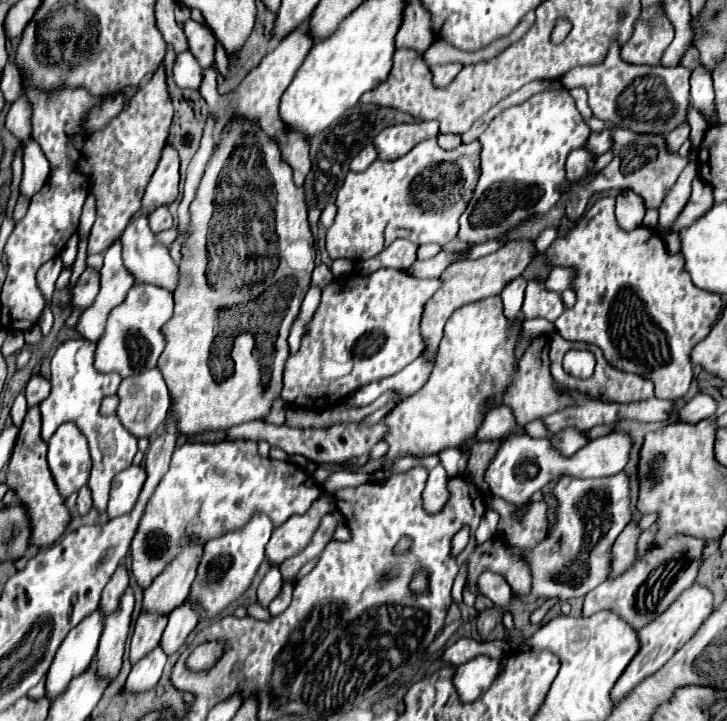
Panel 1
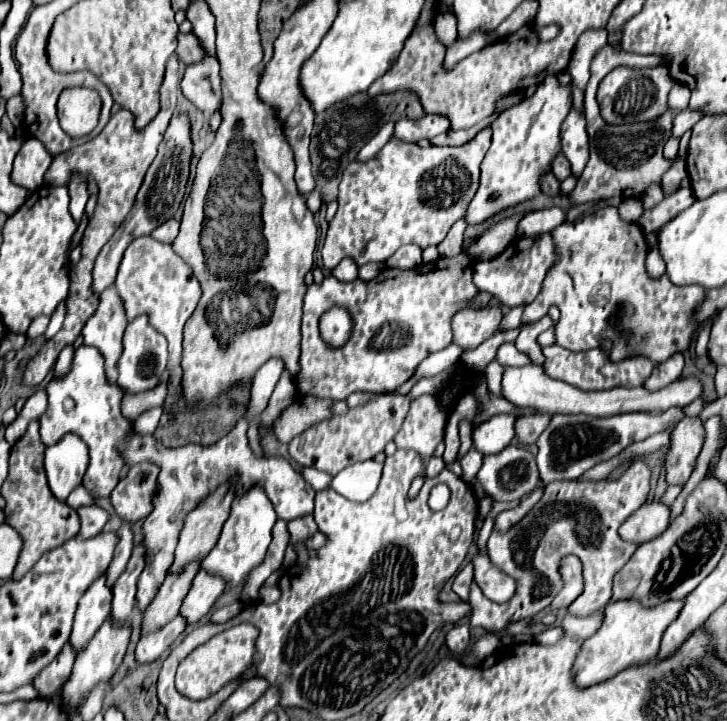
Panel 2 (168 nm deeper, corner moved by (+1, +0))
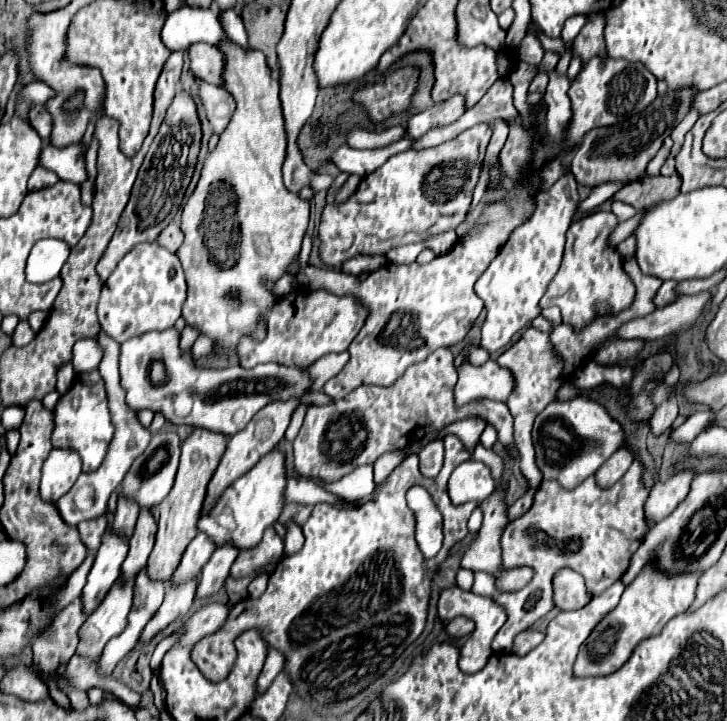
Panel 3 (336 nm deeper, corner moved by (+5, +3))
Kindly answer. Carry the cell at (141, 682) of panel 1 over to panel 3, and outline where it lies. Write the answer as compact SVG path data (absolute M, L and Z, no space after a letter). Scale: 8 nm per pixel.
M191 580L181 586L167 584L165 600L159 606L159 610L153 614L153 618L147 622L147 626L143 628L143 632L139 636L139 644L147 644L157 632L167 628L175 620L183 618L191 610L191 604L195 598L195 588L197 588L197 580Z

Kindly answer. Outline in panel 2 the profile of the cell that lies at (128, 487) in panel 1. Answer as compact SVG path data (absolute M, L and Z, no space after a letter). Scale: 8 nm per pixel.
M139 463L129 469L129 473L117 483L111 493L111 503L117 515L125 523L135 523L145 519L153 511L153 497L157 493L159 467L153 463Z

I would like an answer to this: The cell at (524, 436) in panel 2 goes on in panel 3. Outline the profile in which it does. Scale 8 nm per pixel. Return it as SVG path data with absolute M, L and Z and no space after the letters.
M439 348L429 360L409 368L409 372L405 372L393 386L379 388L365 384L329 406L311 406L293 442L295 470L305 478L323 476L327 482L335 482L361 464L373 464L375 458L385 452L413 444L429 432L473 414L485 418L487 424L493 424L499 432L499 442L519 456L513 436L513 416L507 404L473 400L459 410L453 404L455 382L457 370L453 366L453 354L449 348Z

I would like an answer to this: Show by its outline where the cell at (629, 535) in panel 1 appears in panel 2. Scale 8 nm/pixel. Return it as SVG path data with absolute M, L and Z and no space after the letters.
M661 501L645 503L641 509L637 509L619 529L621 539L631 543L645 543L653 537L661 535L669 527L669 515L671 507Z

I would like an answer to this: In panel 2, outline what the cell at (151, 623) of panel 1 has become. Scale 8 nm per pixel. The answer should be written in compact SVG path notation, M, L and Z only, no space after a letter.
M201 561L187 563L179 573L169 573L165 583L161 585L155 601L147 607L143 615L143 633L155 631L169 623L173 617L177 617L179 607L189 593L189 587L195 579L195 575L201 569Z

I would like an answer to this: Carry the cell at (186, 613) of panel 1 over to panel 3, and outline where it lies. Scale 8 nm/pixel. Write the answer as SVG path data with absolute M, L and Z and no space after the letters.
M217 548L213 552L213 556L209 558L209 562L205 564L205 568L199 576L195 598L209 598L225 586L225 580L229 578L229 570L231 570L237 554L239 554L237 548Z

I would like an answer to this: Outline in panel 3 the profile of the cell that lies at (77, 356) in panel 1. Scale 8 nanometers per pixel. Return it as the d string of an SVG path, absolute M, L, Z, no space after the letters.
M97 370L79 372L71 388L63 396L59 396L57 406L53 410L51 444L53 448L57 446L57 448L79 450L79 456L83 460L83 472L95 472L105 458L105 450L111 438L113 438L113 424L111 424L111 416L107 408L103 380Z

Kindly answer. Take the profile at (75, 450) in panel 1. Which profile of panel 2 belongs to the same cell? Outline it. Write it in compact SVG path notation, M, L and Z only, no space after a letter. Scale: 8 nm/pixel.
M69 433L59 443L47 447L45 451L45 471L49 489L61 501L81 483L85 467L89 463L89 451L85 443Z

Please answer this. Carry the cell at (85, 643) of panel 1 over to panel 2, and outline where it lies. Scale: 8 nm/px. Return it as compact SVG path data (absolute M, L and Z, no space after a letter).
M105 575L85 591L85 595L79 601L77 615L73 621L73 635L71 635L71 645L79 651L101 627L101 623L109 617L111 613L111 587L105 583Z

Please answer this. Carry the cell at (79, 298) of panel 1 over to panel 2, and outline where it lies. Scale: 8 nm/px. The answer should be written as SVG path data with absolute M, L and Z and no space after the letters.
M175 113L165 137L161 141L159 153L155 157L155 161L151 163L149 171L145 173L143 185L137 193L135 205L131 209L131 213L127 215L125 223L119 227L119 231L107 241L107 245L101 249L97 261L95 261L95 269L93 269L93 289L97 293L105 291L117 275L117 267L123 259L125 249L129 247L129 243L141 235L151 235L161 223L165 223L165 219L173 219L183 195L185 195L185 187L187 187L187 179L189 179L189 165L191 165L191 155L193 155L193 141L191 141L191 123L187 113Z

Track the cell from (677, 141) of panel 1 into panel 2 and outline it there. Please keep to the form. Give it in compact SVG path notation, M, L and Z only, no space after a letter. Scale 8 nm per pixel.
M683 109L675 115L673 119L673 137L681 137L685 131L689 131L705 113L703 111L691 111L691 109Z

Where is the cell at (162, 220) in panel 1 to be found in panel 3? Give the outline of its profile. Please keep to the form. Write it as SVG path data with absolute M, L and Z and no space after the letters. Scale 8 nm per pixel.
M171 222L171 224L157 236L157 242L159 242L161 246L165 246L167 250L177 252L177 248L179 248L181 242L183 242L183 232L181 232L181 228L179 228L175 222Z

